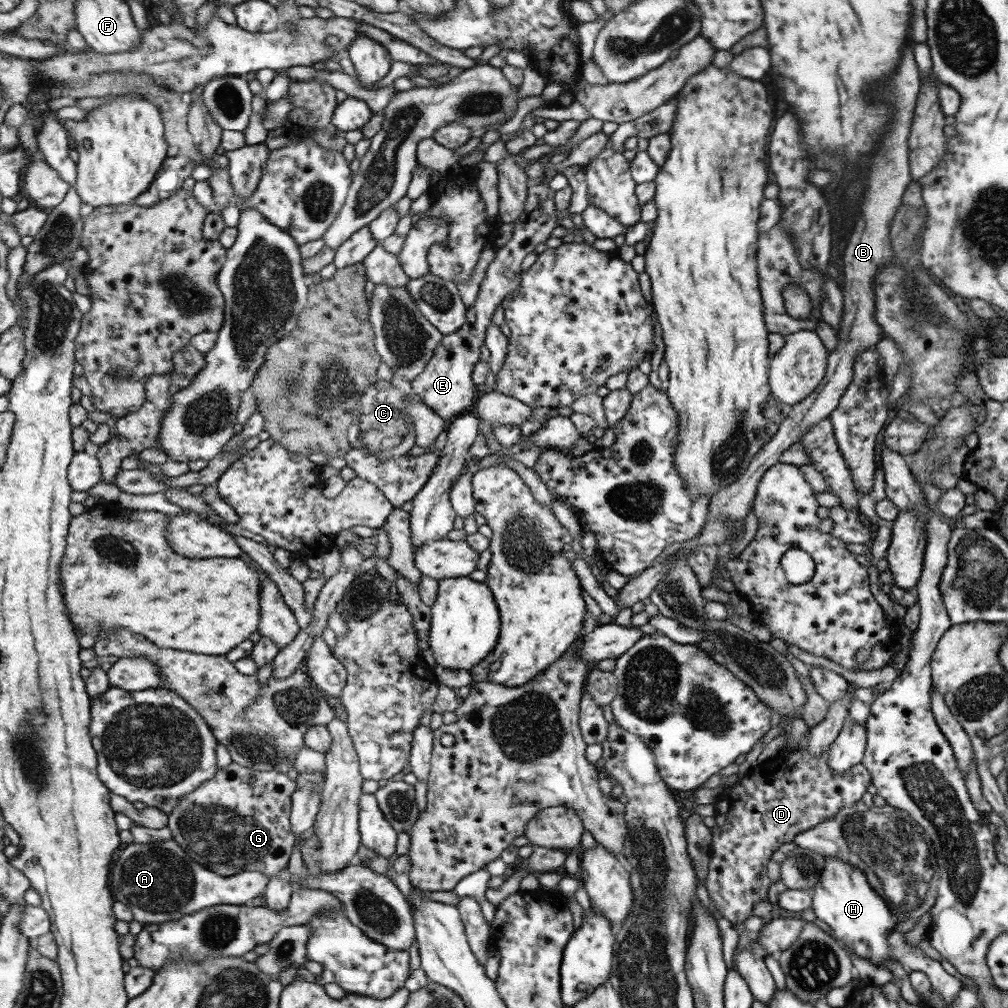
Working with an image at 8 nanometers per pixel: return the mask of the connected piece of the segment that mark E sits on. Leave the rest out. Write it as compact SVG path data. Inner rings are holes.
M531 182L526 208L515 222L512 238L498 249L496 259L487 269L478 299L466 314L466 323L457 332L444 335L427 368L412 381L414 391L422 396L425 404L447 421L461 416L475 402L473 375L476 364L481 360L481 346L485 344L489 325L493 323L495 310L502 305L509 294L519 290L525 274L521 270L523 260L531 252L535 253L535 248L539 244L547 242L553 230L557 228L559 210L556 207L555 197L556 192L551 190L547 183Z

